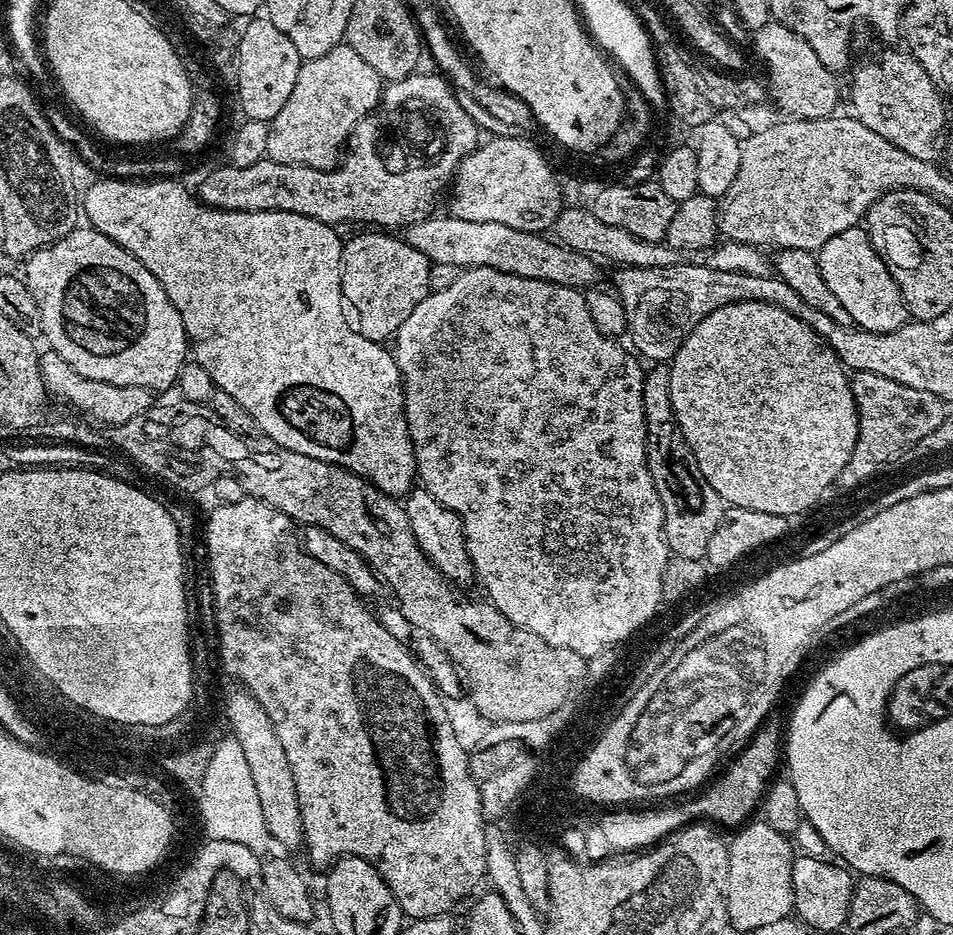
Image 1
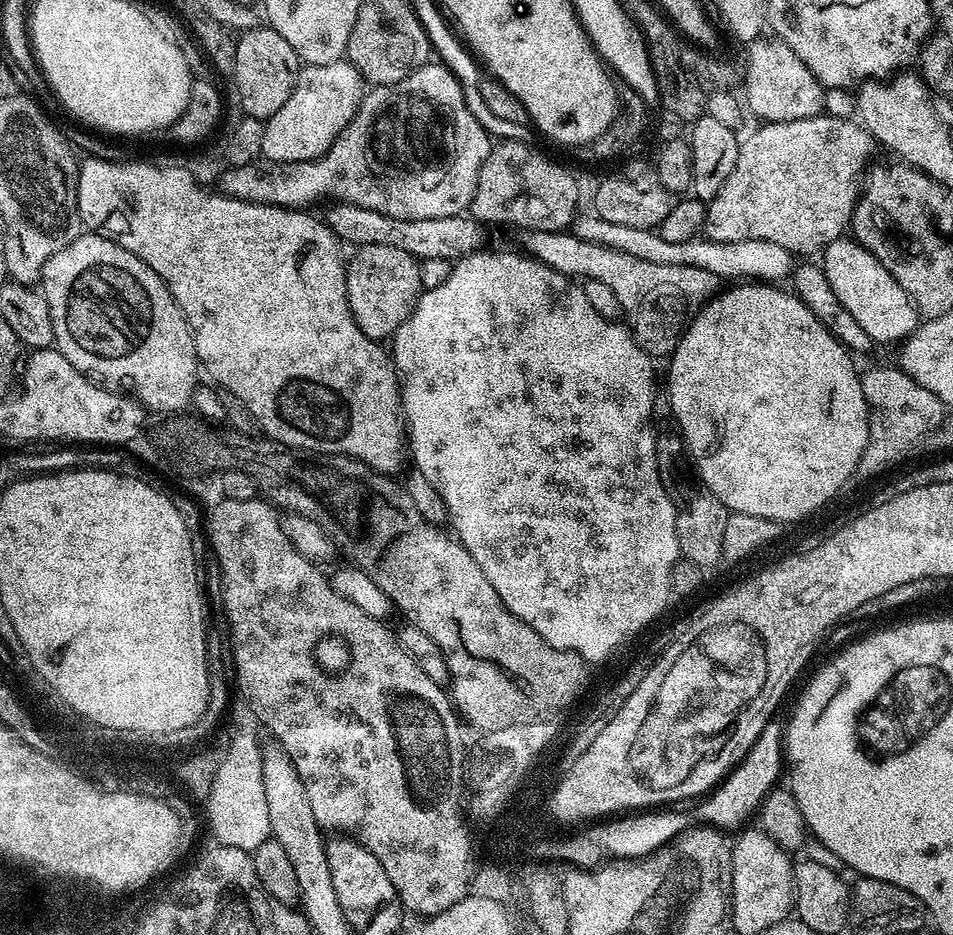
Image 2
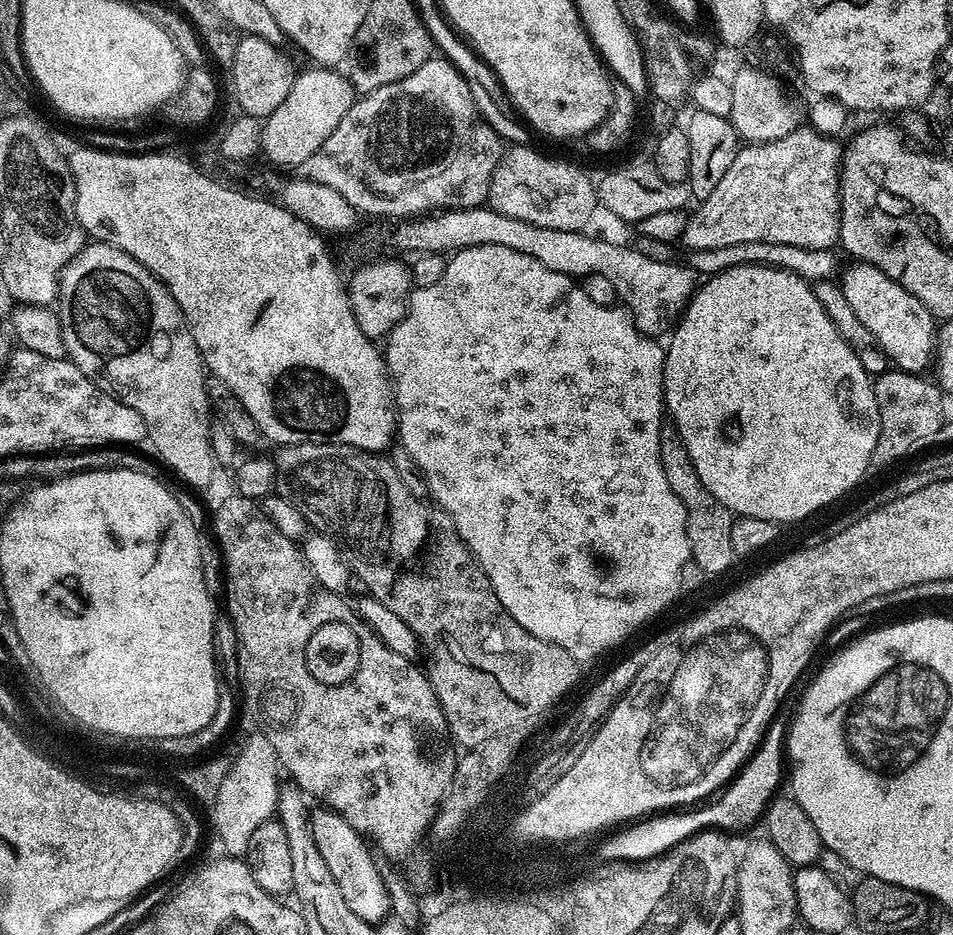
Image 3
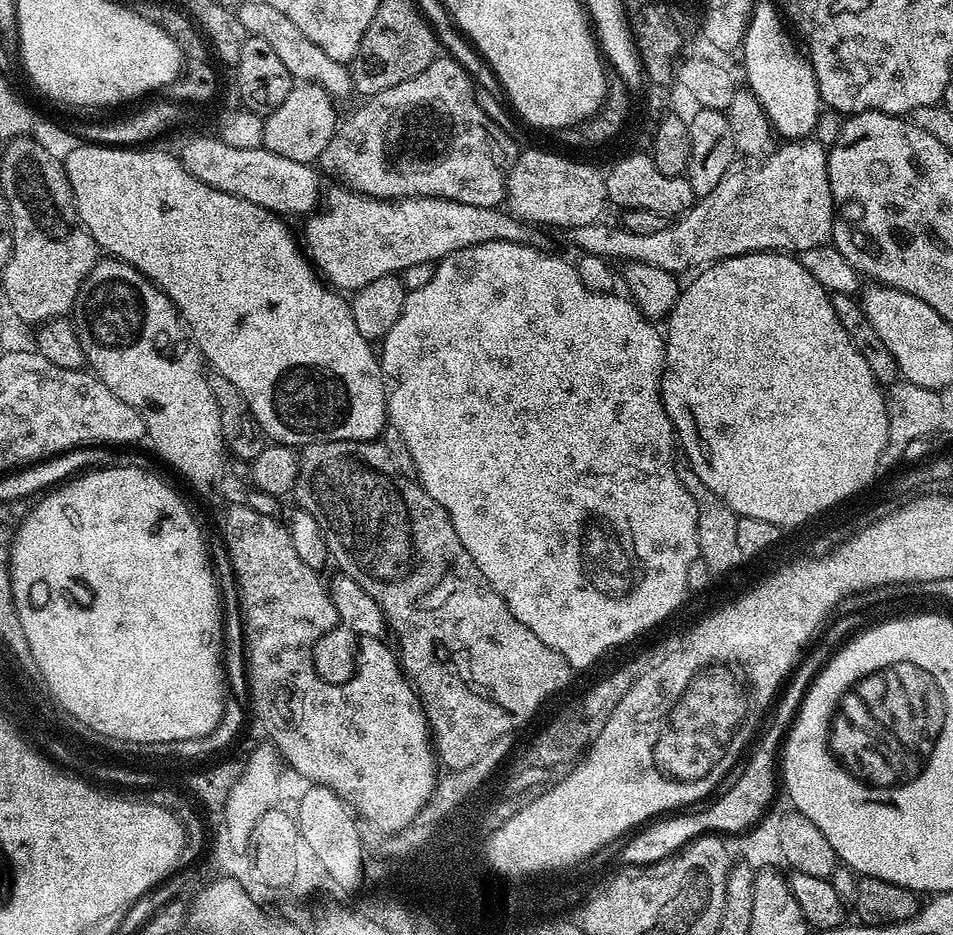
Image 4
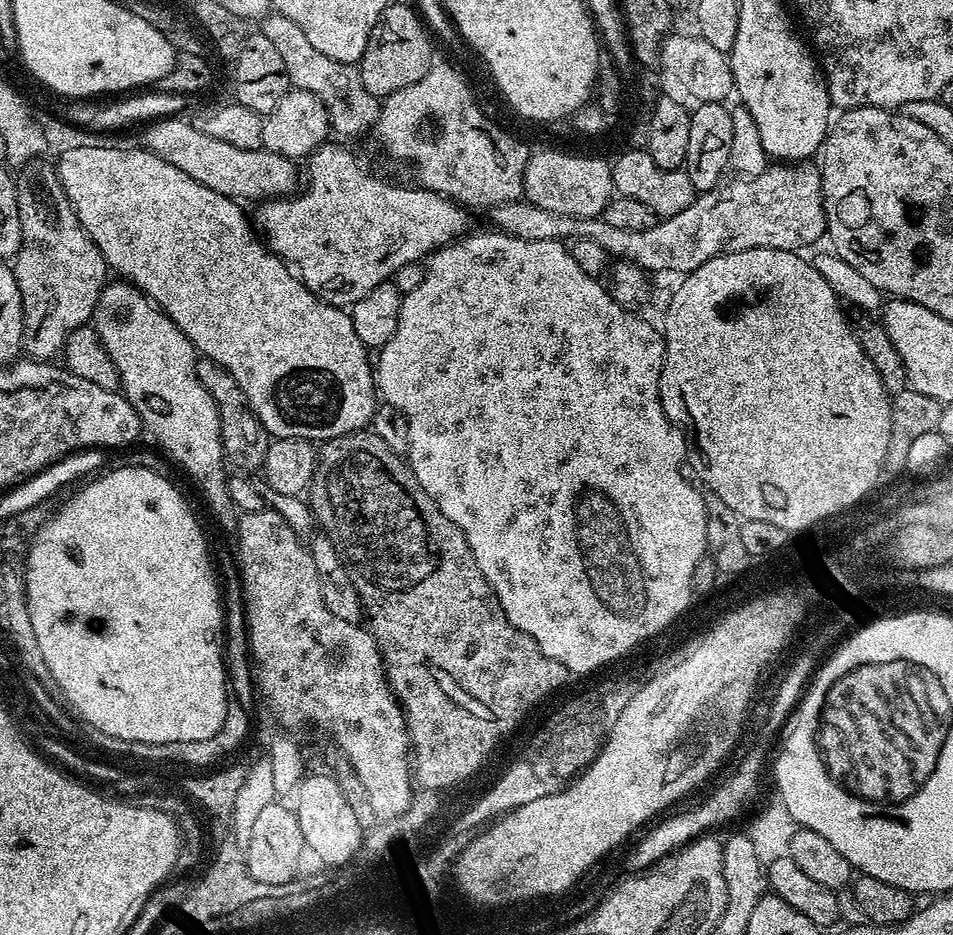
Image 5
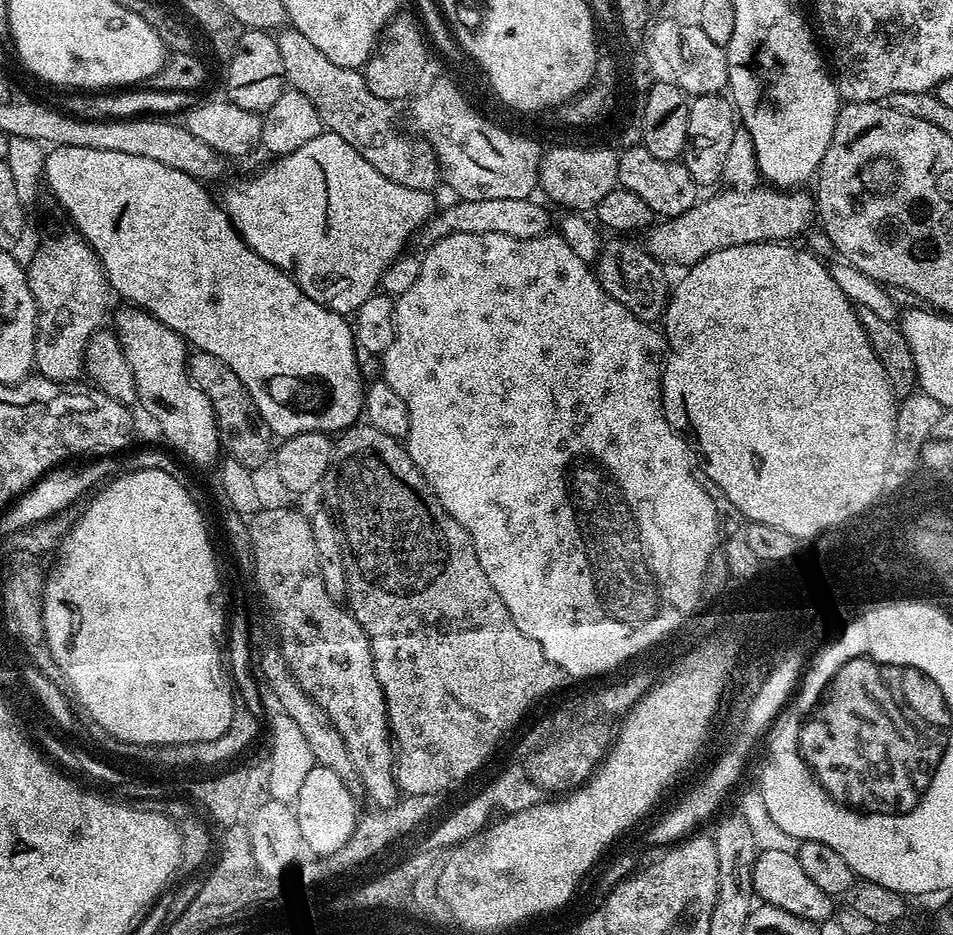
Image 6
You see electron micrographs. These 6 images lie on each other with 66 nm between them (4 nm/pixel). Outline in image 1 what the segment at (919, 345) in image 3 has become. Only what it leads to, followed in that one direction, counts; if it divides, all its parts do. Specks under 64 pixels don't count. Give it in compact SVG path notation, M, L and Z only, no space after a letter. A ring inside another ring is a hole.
M863 227L847 228L842 234L834 234L818 250L822 278L830 286L830 294L846 306L853 325L870 332L892 332L909 322L908 306L900 293L890 270L876 252Z

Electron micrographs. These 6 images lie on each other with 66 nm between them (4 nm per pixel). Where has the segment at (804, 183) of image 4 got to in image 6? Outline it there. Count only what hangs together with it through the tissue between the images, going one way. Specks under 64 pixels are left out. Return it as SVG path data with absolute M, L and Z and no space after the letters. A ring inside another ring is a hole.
M757 186L749 192L723 191L709 200L701 199L681 216L661 219L647 233L646 247L649 254L665 266L691 266L730 246L795 241L795 236L803 237L809 231L808 223L811 220L813 223L814 200L804 190L777 190L772 186ZM482 198L481 200L457 199L456 204L437 211L416 233L415 243L427 250L450 234L506 234L506 238L538 238L553 227L554 220L532 198Z

